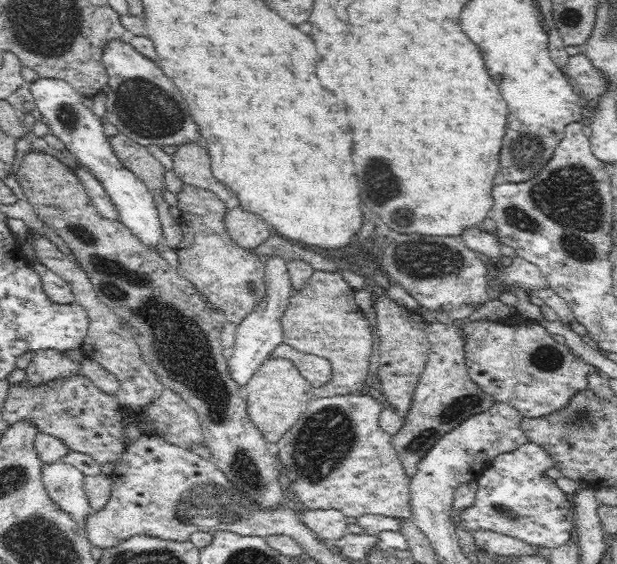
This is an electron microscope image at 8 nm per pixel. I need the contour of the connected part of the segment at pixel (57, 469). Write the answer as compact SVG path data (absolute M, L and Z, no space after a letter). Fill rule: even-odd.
M63 460L41 466L41 484L59 509L85 532L86 520L95 511L89 506L84 486L84 474Z

